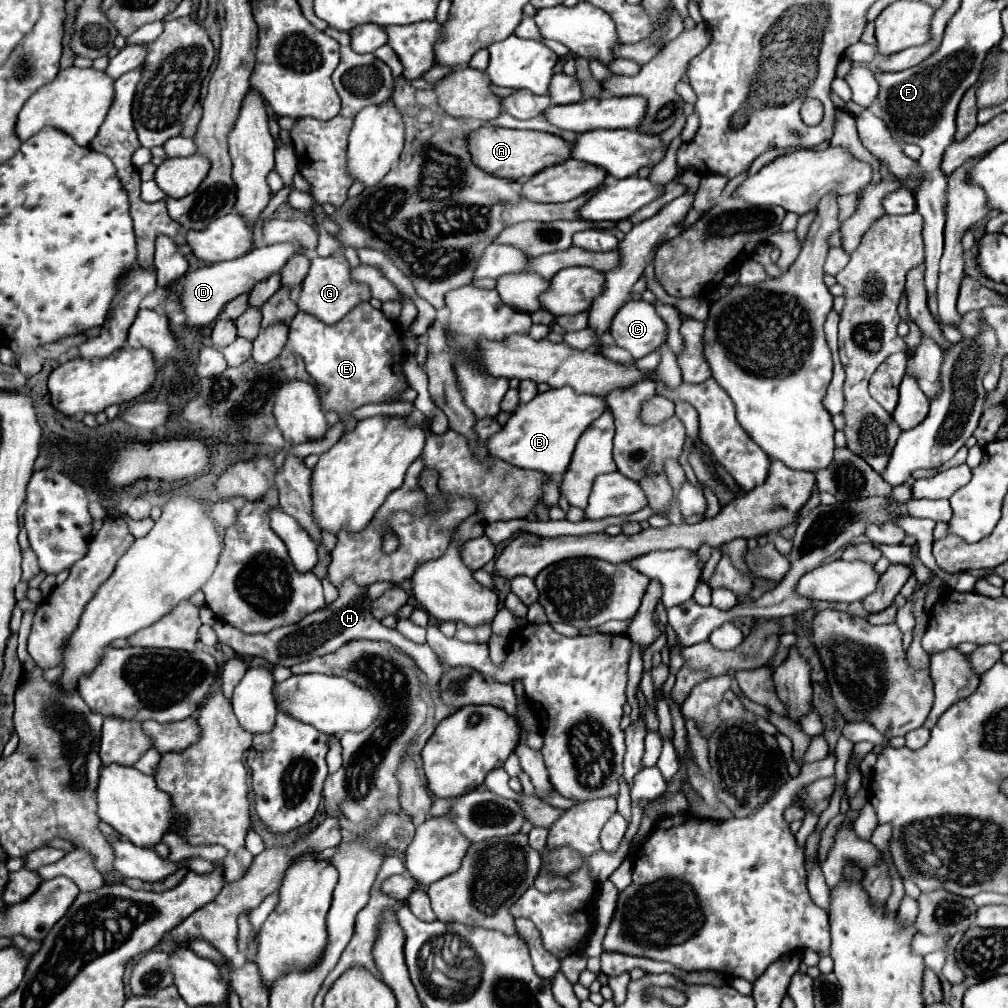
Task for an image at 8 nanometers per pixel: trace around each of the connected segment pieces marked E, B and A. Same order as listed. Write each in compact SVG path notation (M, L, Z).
M370 303L356 305L336 325L324 325L322 321L316 321L316 317L308 317L308 313L304 315L298 311L288 323L286 349L304 359L306 371L318 385L322 407L338 413L344 423L344 431L352 431L358 423L352 417L354 409L366 403L398 401L400 393L408 389L408 381L402 371L406 353L400 345L400 329Z
M572 387L548 389L546 393L538 393L530 403L518 405L502 431L490 437L488 451L516 467L540 469L554 477L564 475L572 461L580 433L584 433L604 411L608 411L604 397L576 393Z
M480 127L472 133L472 141L468 141L472 149L472 161L480 165L480 169L508 179L530 179L546 167L564 163L570 159L572 145L558 135L542 133L542 131L516 131L516 129L498 129L498 127Z

